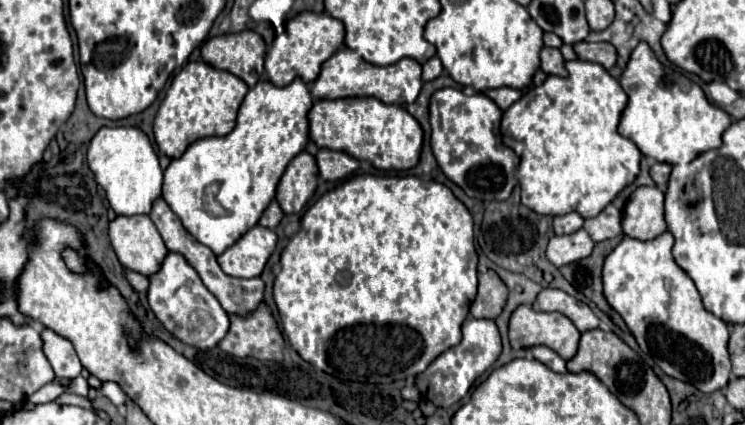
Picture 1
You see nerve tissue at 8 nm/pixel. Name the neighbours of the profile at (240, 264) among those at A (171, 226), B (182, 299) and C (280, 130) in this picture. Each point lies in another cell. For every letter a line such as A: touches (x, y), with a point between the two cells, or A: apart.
A: touches (230, 274)
B: apart
C: touches (236, 240)

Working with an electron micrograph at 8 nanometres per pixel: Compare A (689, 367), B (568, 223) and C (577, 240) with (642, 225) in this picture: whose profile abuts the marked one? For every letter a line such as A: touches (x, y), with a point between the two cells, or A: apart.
A: touches (643, 240)
B: apart
C: apart

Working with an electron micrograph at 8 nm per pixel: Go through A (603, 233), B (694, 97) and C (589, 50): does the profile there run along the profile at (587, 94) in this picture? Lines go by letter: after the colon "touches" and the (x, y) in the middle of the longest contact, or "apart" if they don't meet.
A: touches (599, 213)
B: touches (619, 121)
C: touches (593, 62)

